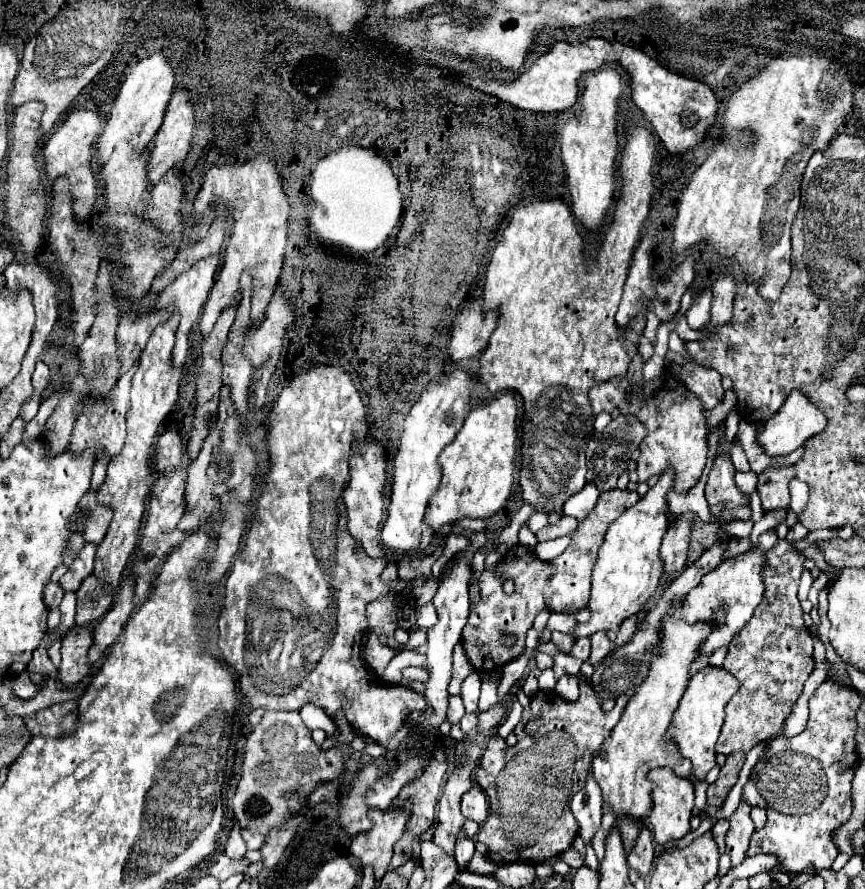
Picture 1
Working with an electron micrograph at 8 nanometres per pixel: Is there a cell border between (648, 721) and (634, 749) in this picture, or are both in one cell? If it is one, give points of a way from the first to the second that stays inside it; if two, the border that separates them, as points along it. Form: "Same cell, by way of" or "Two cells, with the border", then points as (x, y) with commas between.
Same cell, by way of (637, 728)

